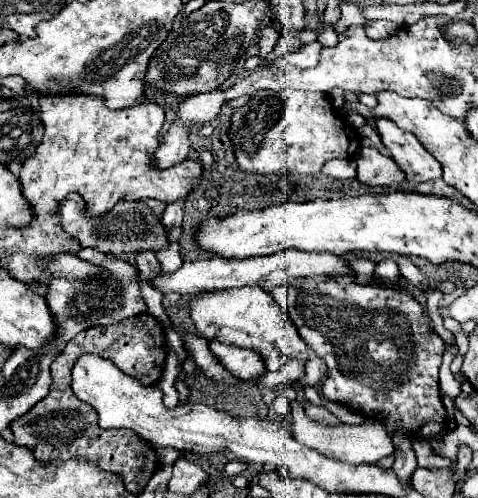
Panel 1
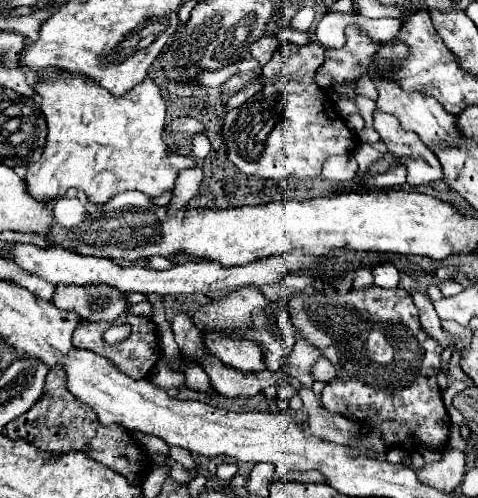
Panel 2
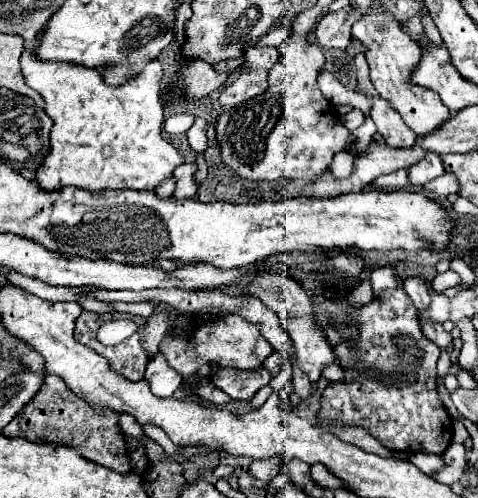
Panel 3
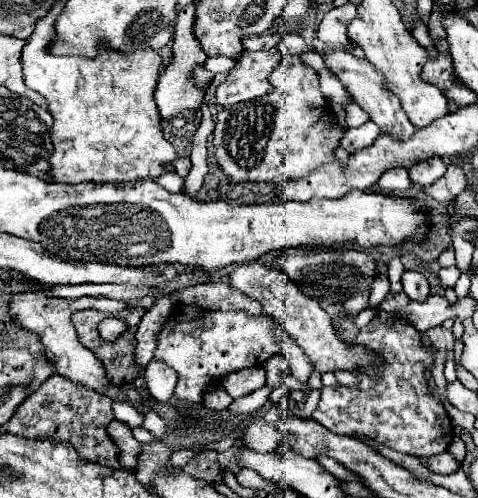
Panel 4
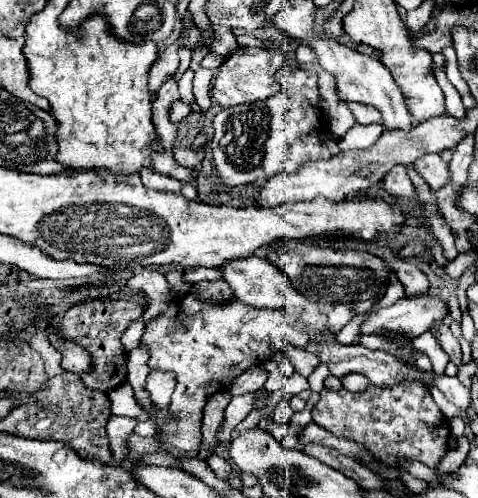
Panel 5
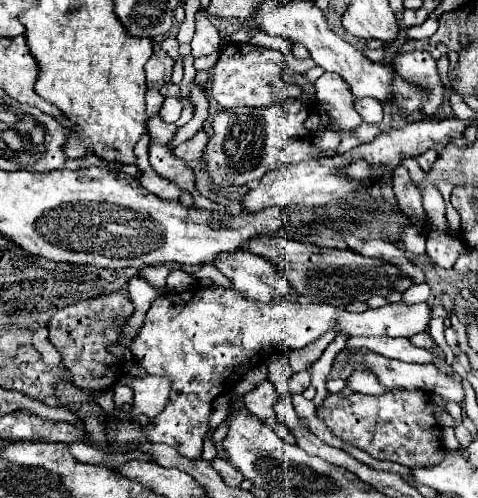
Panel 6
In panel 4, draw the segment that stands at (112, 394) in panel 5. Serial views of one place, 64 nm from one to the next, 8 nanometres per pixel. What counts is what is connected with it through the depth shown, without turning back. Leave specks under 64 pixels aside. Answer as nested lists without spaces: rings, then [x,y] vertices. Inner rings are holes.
[[[116,400],[116,402],[112,402],[112,408],[114,408],[114,416],[116,416],[116,420],[128,424],[128,428],[136,428],[136,426],[140,426],[142,420],[144,420],[142,414],[136,412],[136,410],[134,410],[128,402],[124,402],[124,400]]]

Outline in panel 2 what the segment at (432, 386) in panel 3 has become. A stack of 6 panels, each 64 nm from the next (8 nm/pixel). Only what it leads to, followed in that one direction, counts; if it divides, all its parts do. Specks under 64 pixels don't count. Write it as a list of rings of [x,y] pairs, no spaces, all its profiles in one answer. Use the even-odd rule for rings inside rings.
[[[368,286],[362,290],[350,290],[346,294],[304,294],[296,292],[288,300],[290,318],[302,338],[320,348],[324,358],[328,358],[336,368],[336,378],[332,378],[322,390],[322,406],[328,412],[352,416],[362,424],[370,424],[382,430],[384,440],[390,446],[432,446],[442,448],[450,434],[450,416],[442,402],[442,392],[438,388],[436,376],[440,370],[442,344],[426,334],[418,320],[418,308],[412,296],[400,288],[380,288]]]

